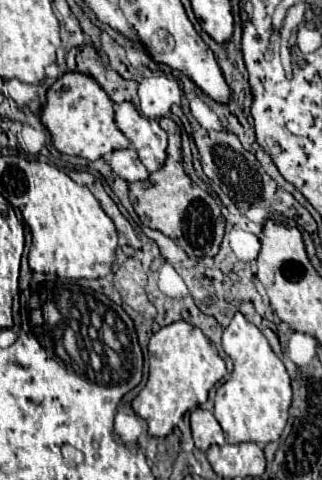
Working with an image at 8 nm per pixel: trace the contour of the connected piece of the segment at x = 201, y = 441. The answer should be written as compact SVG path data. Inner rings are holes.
M195 409L191 413L191 431L195 445L203 451L207 451L211 445L225 445L223 429L211 411Z

